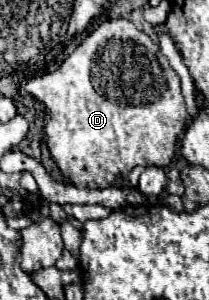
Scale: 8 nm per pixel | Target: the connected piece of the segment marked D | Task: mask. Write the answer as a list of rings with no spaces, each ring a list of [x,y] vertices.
[[[116,18],[116,20],[106,20],[102,22],[54,72],[46,72],[46,74],[40,74],[40,76],[34,76],[26,82],[26,90],[36,98],[40,100],[48,114],[50,114],[50,120],[46,124],[46,136],[48,136],[48,150],[50,150],[50,156],[52,160],[56,162],[56,166],[60,168],[60,172],[64,176],[68,176],[72,180],[72,184],[76,188],[108,188],[108,186],[114,186],[114,180],[116,178],[126,178],[130,174],[132,168],[136,166],[168,166],[172,156],[175,155],[179,138],[186,130],[186,122],[188,122],[188,112],[186,112],[186,104],[184,104],[184,96],[180,92],[180,78],[178,74],[170,68],[166,56],[158,50],[158,44],[154,44],[154,40],[150,36],[146,36],[142,30],[138,30],[130,20],[126,18]]]

